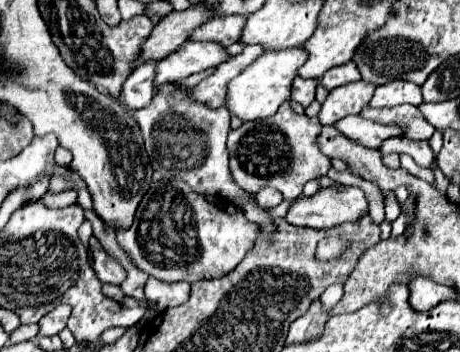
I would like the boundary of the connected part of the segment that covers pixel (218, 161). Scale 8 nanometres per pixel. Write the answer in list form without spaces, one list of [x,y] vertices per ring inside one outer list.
[[[167,82],[159,86],[149,106],[133,110],[133,118],[141,128],[151,166],[157,174],[161,174],[161,178],[179,178],[199,194],[219,194],[227,200],[257,204],[255,194],[239,188],[229,172],[225,142],[231,130],[231,114],[227,108],[209,108],[197,100],[191,100],[191,88]]]

